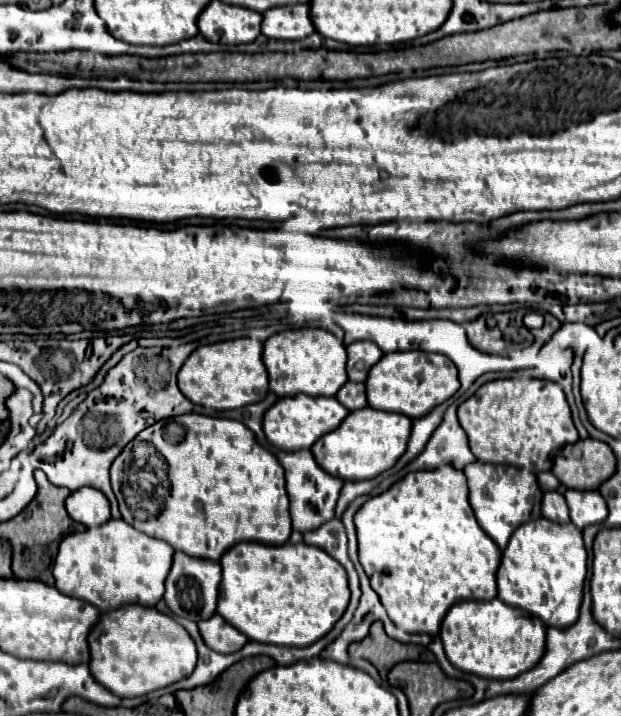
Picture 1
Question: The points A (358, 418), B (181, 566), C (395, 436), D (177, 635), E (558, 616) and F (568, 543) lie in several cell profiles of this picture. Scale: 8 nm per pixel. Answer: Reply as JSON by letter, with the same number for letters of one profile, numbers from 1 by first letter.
{"A":1,"B":2,"C":1,"D":3,"E":4,"F":4}

